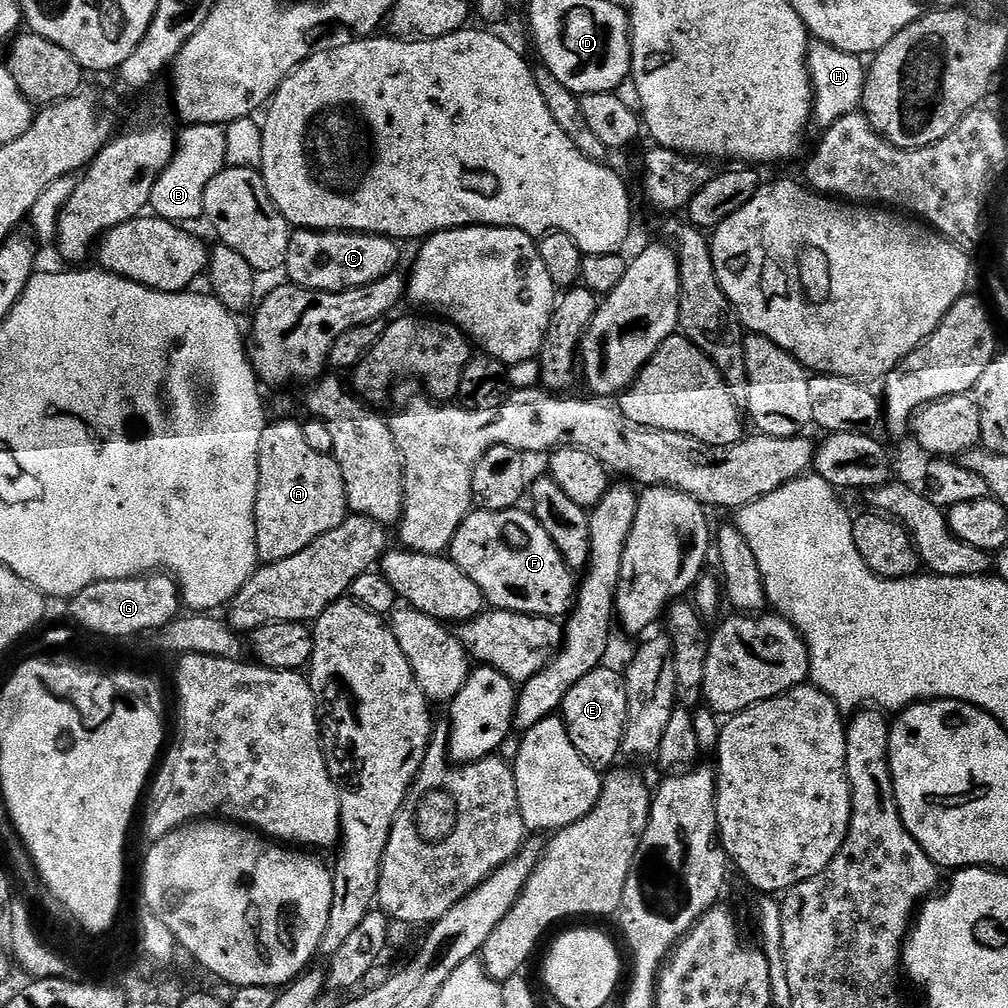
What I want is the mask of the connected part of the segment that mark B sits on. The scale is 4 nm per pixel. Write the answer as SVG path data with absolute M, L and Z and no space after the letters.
M218 124L185 125L182 130L177 135L175 154L156 179L148 202L153 215L172 223L191 224L204 216L206 186L227 165L226 132Z

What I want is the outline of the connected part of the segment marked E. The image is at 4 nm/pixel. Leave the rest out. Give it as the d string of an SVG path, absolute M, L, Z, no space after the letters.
M601 666L586 674L586 678L582 678L582 682L578 682L570 694L566 694L562 709L562 719L568 728L570 742L574 742L584 761L597 770L611 769L619 761L616 759L621 759L628 717L626 682L619 671L608 667Z

